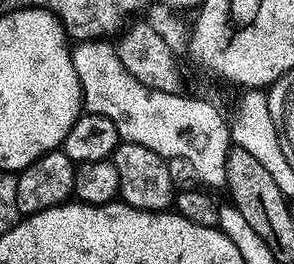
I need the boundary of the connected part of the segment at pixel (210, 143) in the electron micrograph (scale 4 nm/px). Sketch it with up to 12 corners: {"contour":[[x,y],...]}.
{"contour":[[107,39],[71,58],[86,112],[123,141],[226,186],[233,147],[213,102],[146,89]]}

